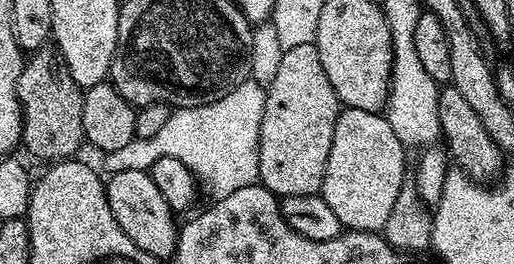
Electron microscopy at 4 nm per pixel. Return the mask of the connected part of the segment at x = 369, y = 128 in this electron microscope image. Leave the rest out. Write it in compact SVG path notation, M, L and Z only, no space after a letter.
M351 107L339 110L320 194L332 213L340 217L343 228L375 233L383 230L402 183L408 179L406 154L407 148L396 137L396 129L392 129L385 114Z

